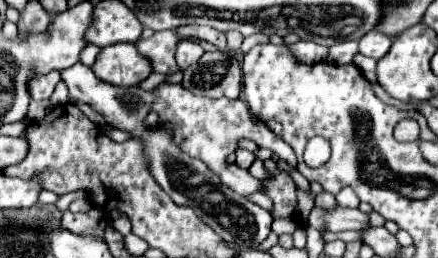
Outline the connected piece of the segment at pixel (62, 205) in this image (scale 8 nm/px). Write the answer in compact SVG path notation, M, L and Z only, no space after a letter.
M82 190L71 192L59 197L59 199L56 202L56 207L60 211L64 212L69 208L70 203L72 203L73 201L78 199L87 199L87 198L88 198L88 195Z

